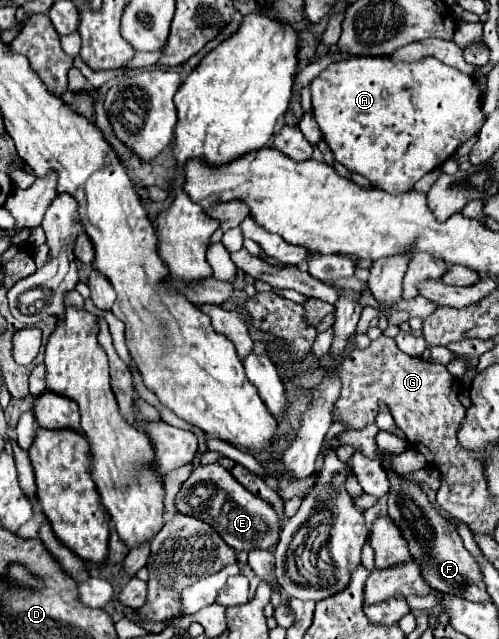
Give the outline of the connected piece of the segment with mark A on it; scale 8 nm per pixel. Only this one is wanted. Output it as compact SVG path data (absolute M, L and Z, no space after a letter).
M429 56L419 62L393 62L389 58L349 58L327 66L311 84L313 116L319 124L323 140L331 148L335 160L349 172L365 176L371 186L389 194L413 190L413 184L427 172L435 170L455 150L475 136L483 126L481 94L471 76L441 64Z

